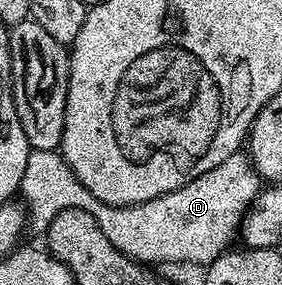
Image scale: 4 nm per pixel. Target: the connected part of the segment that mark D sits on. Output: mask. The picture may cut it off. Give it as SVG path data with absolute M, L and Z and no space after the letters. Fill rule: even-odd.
M30 151L19 187L29 230L45 236L49 223L64 209L80 208L96 219L97 225L120 253L142 265L154 263L202 263L209 265L226 254L239 234L243 213L262 187L258 172L243 152L233 154L215 169L201 174L188 185L152 201L134 206L109 206L92 196L70 167L61 152ZM230 243L230 244L229 244Z

